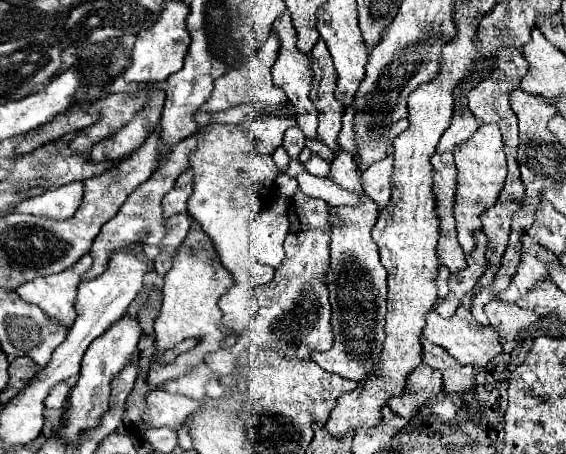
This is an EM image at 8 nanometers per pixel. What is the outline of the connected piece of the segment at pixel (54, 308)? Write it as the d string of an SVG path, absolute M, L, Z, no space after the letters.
M84 255L74 267L46 275L34 281L28 281L16 289L22 301L38 305L44 313L50 315L52 323L70 329L76 317L74 311L74 297L80 283L80 275L92 267L92 257Z

